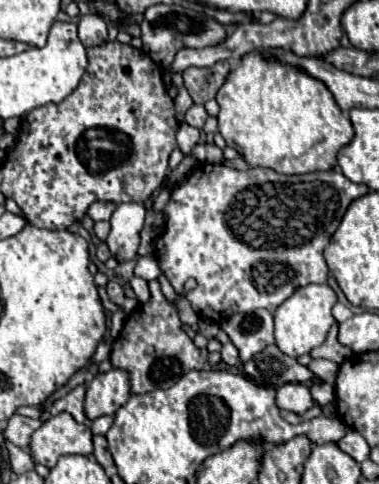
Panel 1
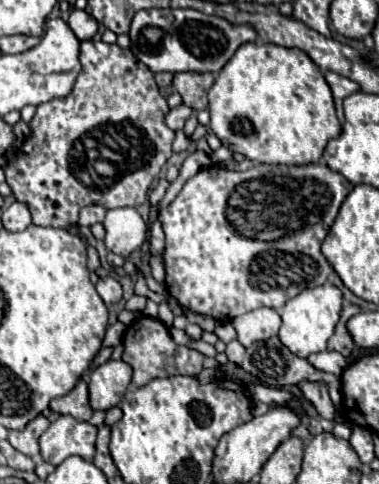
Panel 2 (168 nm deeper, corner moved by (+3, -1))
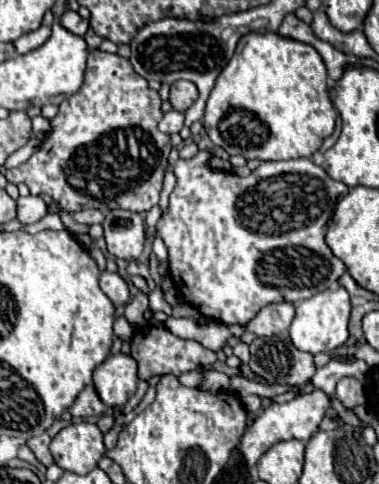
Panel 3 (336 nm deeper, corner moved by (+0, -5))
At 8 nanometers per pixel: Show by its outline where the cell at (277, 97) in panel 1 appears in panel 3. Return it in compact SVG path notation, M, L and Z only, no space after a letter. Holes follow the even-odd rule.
M247 33L233 59L219 73L205 107L209 139L229 155L279 161L311 157L335 129L337 111L329 101L327 69L319 53L277 33Z

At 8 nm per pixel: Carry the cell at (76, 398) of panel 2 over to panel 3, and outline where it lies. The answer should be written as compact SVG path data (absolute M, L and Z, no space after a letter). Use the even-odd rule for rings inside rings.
M87 385L75 403L69 407L69 413L77 419L87 419L87 417L101 417L107 411L107 407L101 403L101 399L95 393L93 385Z

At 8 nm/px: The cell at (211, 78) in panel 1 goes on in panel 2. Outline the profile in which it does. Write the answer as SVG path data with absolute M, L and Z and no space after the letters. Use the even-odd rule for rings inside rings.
M176 73L174 75L174 89L180 93L182 103L194 111L202 111L208 107L206 93L214 83L212 73Z

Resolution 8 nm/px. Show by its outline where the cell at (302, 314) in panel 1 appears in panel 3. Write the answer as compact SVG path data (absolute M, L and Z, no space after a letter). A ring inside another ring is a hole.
M337 287L337 289L325 289L301 303L295 305L295 317L291 321L291 327L289 327L289 335L291 335L291 341L297 349L305 351L305 353L319 353L319 351L327 351L327 353L333 353L337 347L341 347L347 337L349 337L349 331L347 331L347 323L349 323L349 311L351 311L351 305L349 305L349 293L343 289L343 287Z

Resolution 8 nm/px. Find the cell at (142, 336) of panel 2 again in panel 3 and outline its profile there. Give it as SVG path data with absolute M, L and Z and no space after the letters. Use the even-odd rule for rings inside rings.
M159 325L159 329L157 327L137 329L133 339L131 339L131 357L139 365L139 379L141 381L147 381L155 375L167 375L167 373L179 377L185 371L205 367L205 365L211 365L211 363L217 361L217 355L213 351L201 347L197 341L183 341L183 339L175 337L163 325Z

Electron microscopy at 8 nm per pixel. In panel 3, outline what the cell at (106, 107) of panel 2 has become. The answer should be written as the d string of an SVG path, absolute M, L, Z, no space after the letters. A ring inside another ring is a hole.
M101 49L89 51L85 81L81 89L67 97L59 105L59 113L51 119L51 131L39 145L39 149L23 165L9 169L5 173L9 183L25 183L31 195L41 195L47 199L49 213L65 211L69 215L81 209L127 209L135 213L149 211L159 203L163 189L163 175L167 167L167 157L171 153L171 141L167 133L157 129L161 121L161 97L153 91L145 77L137 75L129 59L117 53L105 53Z

